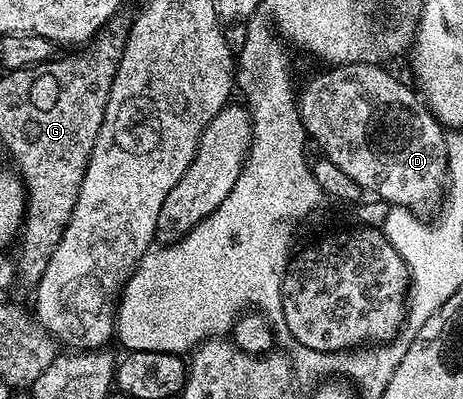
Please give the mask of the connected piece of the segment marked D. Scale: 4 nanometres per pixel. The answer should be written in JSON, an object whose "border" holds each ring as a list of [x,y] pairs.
{"border":[[[344,64],[342,66],[330,67],[327,71],[315,75],[303,88],[297,96],[297,107],[299,116],[302,118],[303,128],[308,132],[308,137],[323,150],[322,155],[335,166],[340,167],[345,174],[349,175],[357,182],[364,193],[380,196],[383,200],[388,200],[388,205],[398,206],[401,208],[410,208],[412,210],[420,210],[426,204],[438,205],[445,196],[445,185],[447,178],[447,159],[445,158],[445,138],[447,132],[444,125],[440,124],[431,112],[430,107],[426,103],[415,97],[415,92],[407,84],[402,84],[397,77],[391,72],[386,72],[387,68],[378,64]]]}

